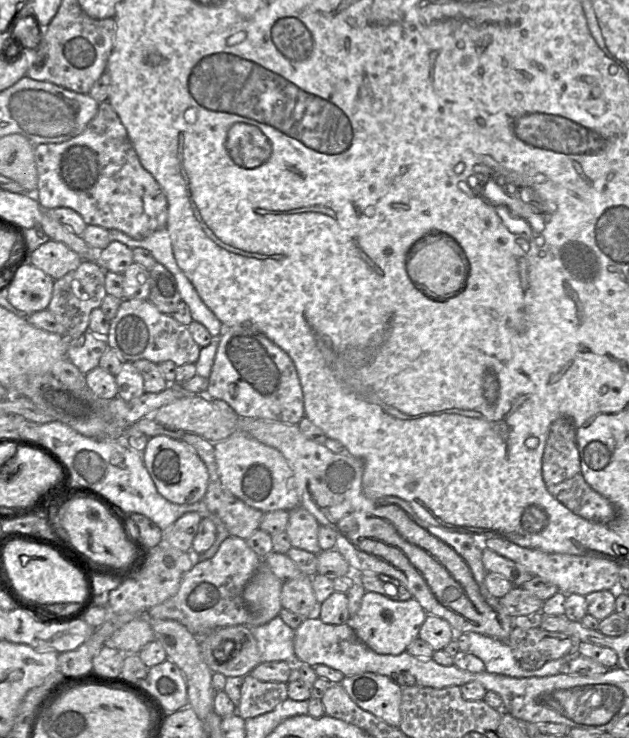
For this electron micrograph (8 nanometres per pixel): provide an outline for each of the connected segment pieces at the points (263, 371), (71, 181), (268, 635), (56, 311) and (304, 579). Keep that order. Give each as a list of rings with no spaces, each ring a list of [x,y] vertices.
[[[252,323],[225,327],[215,339],[218,347],[206,396],[224,400],[242,417],[298,425],[305,416],[304,398],[291,357]]]
[[[108,101],[99,103],[98,112],[85,130],[62,143],[35,145],[38,173],[37,201],[43,210],[68,207],[78,212],[85,223],[119,230],[134,239],[142,239],[166,227],[167,197],[155,178],[142,166],[125,126]]]
[[[279,615],[264,625],[249,628],[256,639],[261,662],[284,661],[292,664],[288,682],[297,681],[299,661],[293,645],[295,630],[286,625]]]
[[[83,260],[77,269],[54,281],[52,298],[48,310],[64,325],[68,339],[77,339],[89,330],[90,314],[100,308],[107,295],[106,271],[97,262]]]
[[[302,575],[299,578],[283,582],[282,608],[304,618],[317,618],[319,604],[313,591],[311,577],[313,576]]]

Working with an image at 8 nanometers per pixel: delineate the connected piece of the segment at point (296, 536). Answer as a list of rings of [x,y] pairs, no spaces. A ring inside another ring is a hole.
[[[302,506],[288,511],[289,520],[286,533],[293,548],[319,554],[322,549],[318,543],[320,524],[315,517]]]

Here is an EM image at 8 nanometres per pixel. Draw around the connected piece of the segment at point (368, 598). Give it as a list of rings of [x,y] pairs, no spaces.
[[[365,592],[357,613],[347,624],[357,637],[378,654],[399,655],[418,638],[419,630],[427,613],[417,600],[394,601],[375,592]]]

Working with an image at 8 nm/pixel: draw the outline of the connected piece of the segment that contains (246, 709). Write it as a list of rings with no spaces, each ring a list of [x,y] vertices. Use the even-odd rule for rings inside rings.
[[[247,674],[243,677],[241,698],[236,711],[246,720],[272,711],[287,698],[287,683],[262,682]]]

